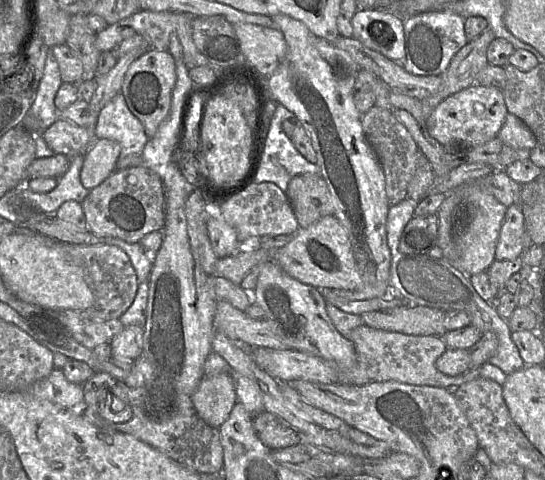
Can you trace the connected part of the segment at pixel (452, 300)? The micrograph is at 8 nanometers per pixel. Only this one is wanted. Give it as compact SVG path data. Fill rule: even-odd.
M409 197L400 203L390 206L386 219L387 245L391 253L390 284L394 295L405 299L411 306L426 306L444 312L463 311L470 318L470 325L477 328L482 335L492 331L498 338L495 354L487 361L498 367L505 374L522 369L526 366L519 350L512 341L508 320L497 313L495 304L485 301L474 289L468 277L454 268L443 258L433 258L429 254L404 254L399 250L399 242L405 226L414 217L416 205Z

